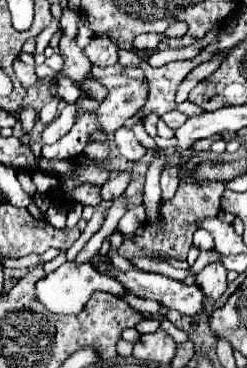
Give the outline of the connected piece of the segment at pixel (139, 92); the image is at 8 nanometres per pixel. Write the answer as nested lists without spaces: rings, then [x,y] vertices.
[[[95,67],[90,72],[90,76],[101,81],[101,85],[105,85],[105,89],[107,89],[107,97],[103,99],[101,107],[97,109],[103,133],[113,133],[115,129],[119,129],[147,101],[147,95],[149,95],[147,81],[129,79],[125,75],[97,77]]]

